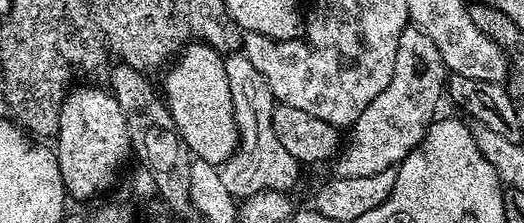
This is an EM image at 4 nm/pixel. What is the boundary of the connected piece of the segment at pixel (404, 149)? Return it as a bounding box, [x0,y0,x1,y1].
[335,23,449,179]

